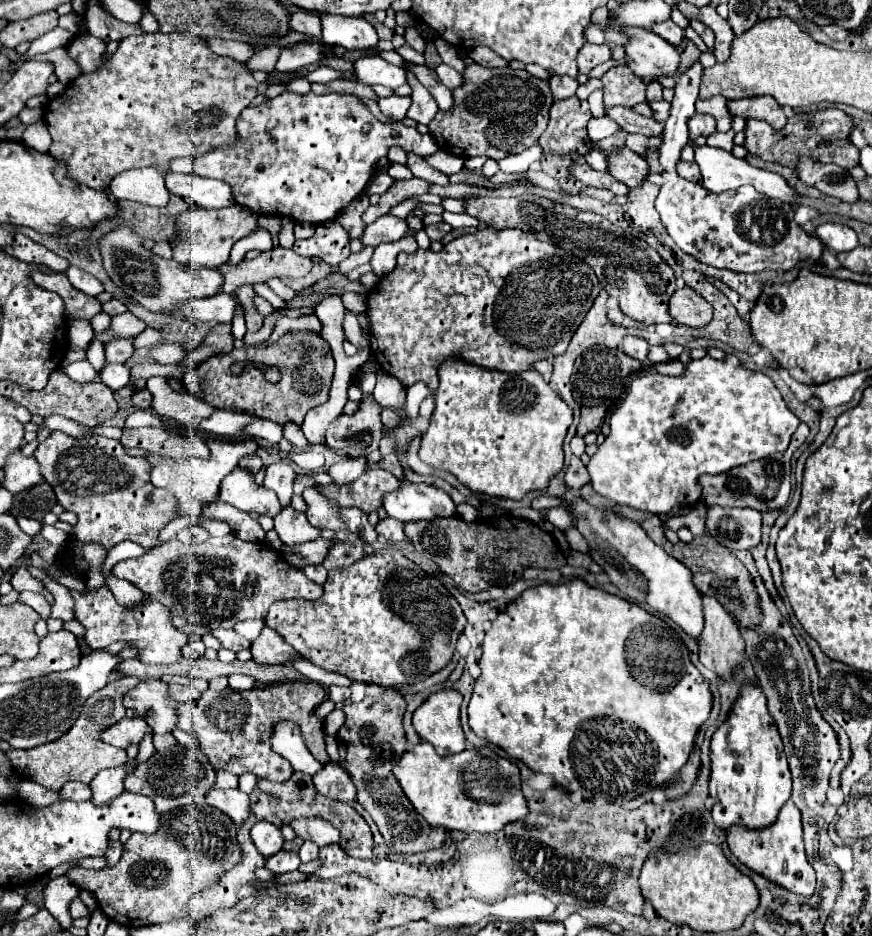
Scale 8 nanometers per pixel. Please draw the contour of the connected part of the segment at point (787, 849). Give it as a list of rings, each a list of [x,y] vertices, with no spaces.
[[[788,801],[780,809],[778,821],[772,827],[766,827],[762,831],[748,831],[742,827],[730,829],[728,831],[728,847],[740,863],[744,863],[748,869],[762,875],[764,879],[788,889],[790,893],[800,895],[800,897],[812,897],[814,895],[816,875],[814,875],[814,869],[808,863],[806,853],[804,853],[800,811],[794,807],[792,801]]]

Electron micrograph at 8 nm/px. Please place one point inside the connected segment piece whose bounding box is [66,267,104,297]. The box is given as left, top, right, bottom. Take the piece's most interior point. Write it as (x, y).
(83, 281)

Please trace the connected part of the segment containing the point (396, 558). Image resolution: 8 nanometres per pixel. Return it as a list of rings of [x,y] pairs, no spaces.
[[[392,547],[378,549],[352,567],[330,571],[324,595],[316,601],[272,603],[264,621],[314,665],[382,687],[414,685],[446,667],[466,625],[450,591]]]

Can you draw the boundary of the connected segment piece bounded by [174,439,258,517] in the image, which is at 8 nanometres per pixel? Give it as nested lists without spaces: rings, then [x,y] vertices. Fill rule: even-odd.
[[[246,439],[246,441],[238,441],[238,443],[224,443],[224,441],[206,441],[208,447],[210,447],[210,459],[202,461],[202,459],[190,459],[190,461],[184,461],[180,465],[180,473],[178,473],[178,479],[176,479],[176,485],[174,485],[174,495],[176,497],[182,497],[182,505],[180,505],[180,515],[186,517],[186,515],[202,515],[202,509],[214,501],[218,501],[218,495],[220,495],[220,483],[222,479],[232,473],[232,469],[238,467],[240,459],[242,457],[248,457],[248,455],[254,455],[258,445],[256,441],[252,439]]]

